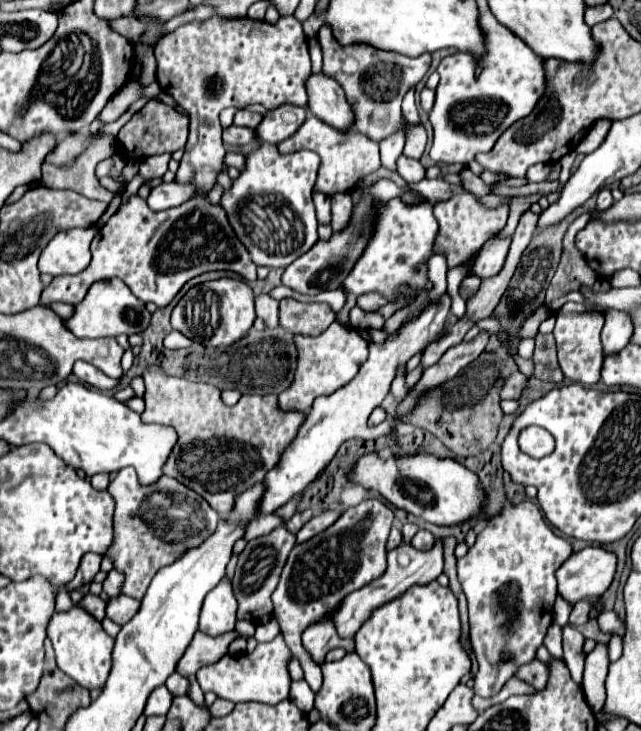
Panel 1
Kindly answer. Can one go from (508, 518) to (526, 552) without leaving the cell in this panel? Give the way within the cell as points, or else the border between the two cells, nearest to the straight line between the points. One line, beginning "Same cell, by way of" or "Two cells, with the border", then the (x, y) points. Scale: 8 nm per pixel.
Same cell, by way of (511, 537)

